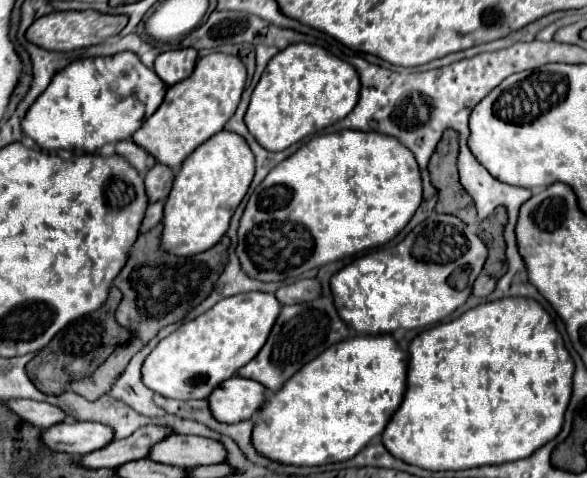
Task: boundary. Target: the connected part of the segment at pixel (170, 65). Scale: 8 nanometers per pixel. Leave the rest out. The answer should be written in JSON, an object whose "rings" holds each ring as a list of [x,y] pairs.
{"rings":[[[194,48],[168,50],[156,58],[154,70],[168,86],[172,86],[172,84],[184,80],[188,74],[192,74],[192,70],[196,66],[196,58],[198,58],[198,52]]]}

